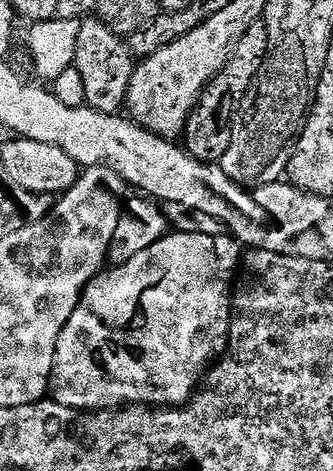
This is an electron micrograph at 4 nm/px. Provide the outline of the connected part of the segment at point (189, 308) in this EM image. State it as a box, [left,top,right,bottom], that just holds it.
[51,233,241,411]

